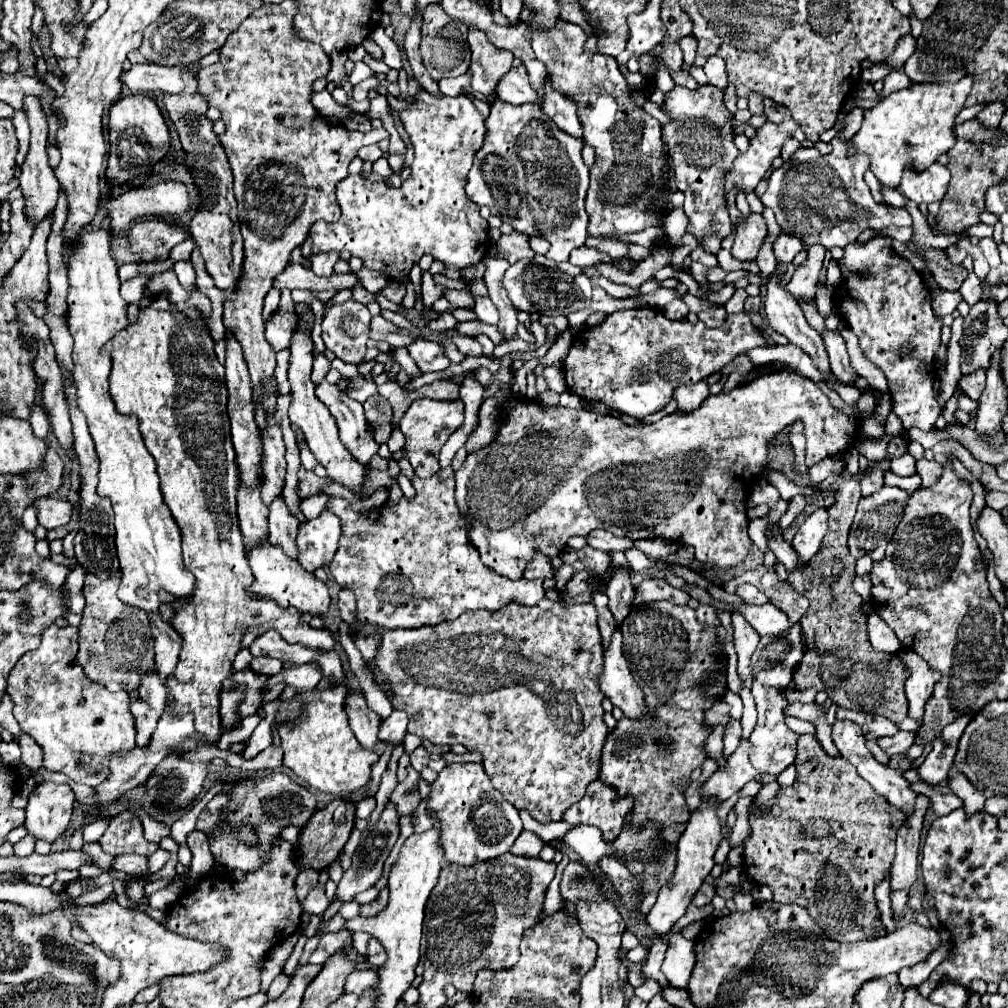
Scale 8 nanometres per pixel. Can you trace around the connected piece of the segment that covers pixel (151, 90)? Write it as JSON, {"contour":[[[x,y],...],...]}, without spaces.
{"contour":[[[133,64],[121,74],[121,82],[131,92],[139,94],[179,94],[183,90],[181,66],[157,66],[157,64]]]}

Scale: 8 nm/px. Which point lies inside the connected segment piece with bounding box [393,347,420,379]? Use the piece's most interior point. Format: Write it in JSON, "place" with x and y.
{"place":[401,355]}

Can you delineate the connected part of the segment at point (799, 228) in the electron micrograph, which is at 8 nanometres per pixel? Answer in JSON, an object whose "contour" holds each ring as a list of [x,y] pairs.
{"contour":[[[833,138],[831,154],[823,156],[815,146],[799,148],[791,154],[789,162],[783,162],[781,168],[773,170],[761,202],[775,212],[781,232],[801,238],[805,246],[821,244],[831,250],[855,242],[865,228],[885,228],[891,224],[911,226],[911,216],[905,208],[899,210],[875,204],[861,172],[861,166],[869,166],[869,156],[847,156],[845,152],[847,142]]]}

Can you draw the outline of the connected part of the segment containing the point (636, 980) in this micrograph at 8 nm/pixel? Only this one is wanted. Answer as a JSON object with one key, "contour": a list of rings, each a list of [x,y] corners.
{"contour":[[[623,956],[622,962],[628,970],[629,984],[634,988],[641,986],[646,979],[645,977],[642,977],[643,972],[641,971],[641,964],[631,962],[626,956]]]}

